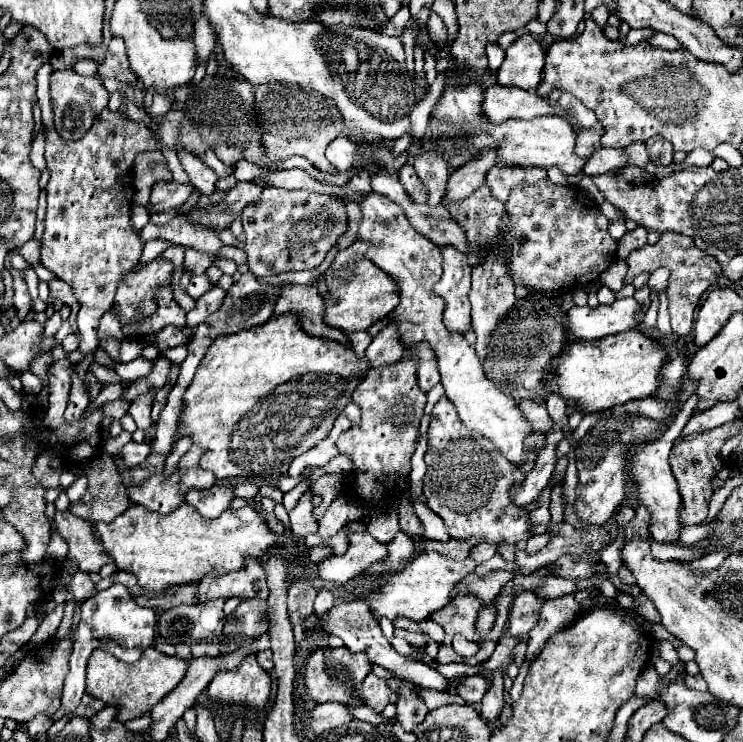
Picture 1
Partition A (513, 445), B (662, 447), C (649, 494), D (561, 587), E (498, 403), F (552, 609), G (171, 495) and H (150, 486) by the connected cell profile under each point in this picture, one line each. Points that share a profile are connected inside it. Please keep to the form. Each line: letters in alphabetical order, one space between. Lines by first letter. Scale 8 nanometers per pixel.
A E
B C
D
F
G H

